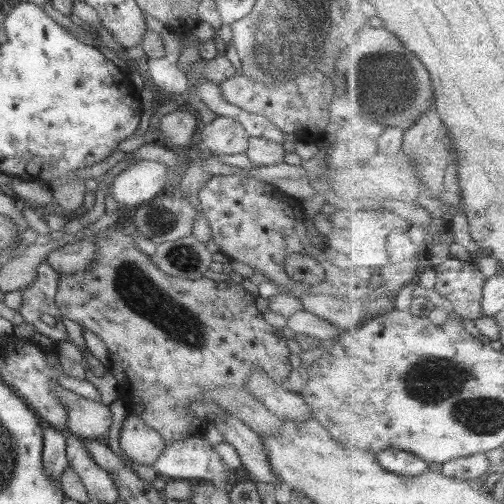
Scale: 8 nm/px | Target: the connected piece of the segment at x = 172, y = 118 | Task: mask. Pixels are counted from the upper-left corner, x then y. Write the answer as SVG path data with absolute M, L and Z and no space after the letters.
M189 106L159 117L157 128L166 138L166 147L192 145L191 140L198 128L196 110Z

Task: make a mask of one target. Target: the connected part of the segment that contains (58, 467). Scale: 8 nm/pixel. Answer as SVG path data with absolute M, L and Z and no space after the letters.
M44 424L44 446L43 446L43 463L44 473L48 473L48 477L58 479L62 477L62 473L69 466L67 457L67 440L65 433L53 427Z

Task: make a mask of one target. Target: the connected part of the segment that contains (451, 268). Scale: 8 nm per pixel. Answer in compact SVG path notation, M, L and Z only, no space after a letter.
M451 257L435 269L438 275L436 291L452 302L458 317L474 321L484 316L483 301L489 278L480 270L477 262L462 262Z

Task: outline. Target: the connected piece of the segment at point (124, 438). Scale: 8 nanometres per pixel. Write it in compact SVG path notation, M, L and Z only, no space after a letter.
M128 413L120 431L119 445L132 462L153 465L166 448L166 441L138 414Z

